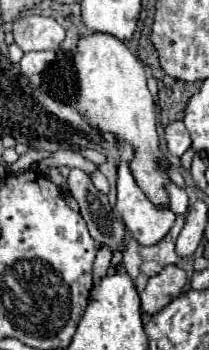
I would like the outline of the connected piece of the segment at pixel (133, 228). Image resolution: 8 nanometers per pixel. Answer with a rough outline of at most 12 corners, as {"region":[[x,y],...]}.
{"region":[[118,140],[118,202],[130,234],[160,242],[176,214],[156,206],[136,184],[134,148]]}

